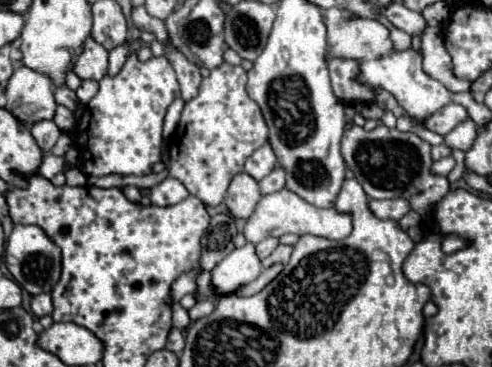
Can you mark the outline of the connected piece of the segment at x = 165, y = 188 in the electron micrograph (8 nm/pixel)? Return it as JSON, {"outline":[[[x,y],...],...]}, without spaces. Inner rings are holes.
{"outline":[[[166,178],[162,180],[158,186],[152,188],[150,192],[150,200],[154,206],[172,206],[182,202],[190,192],[186,190],[186,186],[180,180],[174,178]]]}

